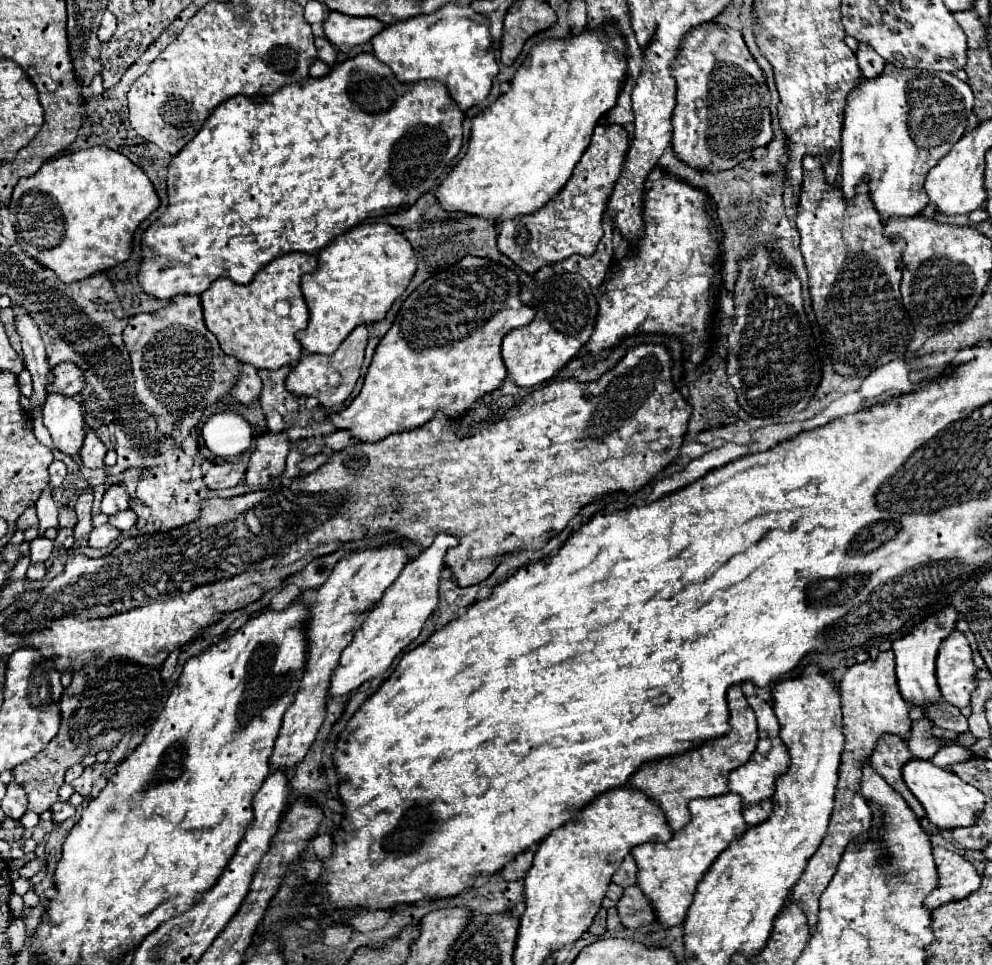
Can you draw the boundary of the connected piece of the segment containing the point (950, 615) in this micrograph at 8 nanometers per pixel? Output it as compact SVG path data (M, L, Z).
M946 607L926 619L922 619L908 635L896 639L892 643L892 651L896 655L896 675L902 697L912 705L930 705L940 699L940 689L936 681L936 655L940 643L954 631L954 623L958 619L958 611L954 607Z

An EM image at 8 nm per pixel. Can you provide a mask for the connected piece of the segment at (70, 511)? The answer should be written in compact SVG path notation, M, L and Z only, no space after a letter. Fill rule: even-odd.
M60 507L60 527L74 527L76 525L76 511L74 507Z

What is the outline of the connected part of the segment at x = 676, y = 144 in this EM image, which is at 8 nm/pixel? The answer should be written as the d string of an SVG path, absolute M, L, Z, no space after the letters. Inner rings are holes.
M712 21L690 29L670 69L676 77L672 149L682 163L710 173L728 171L750 159L756 147L766 147L772 141L774 131L766 77L740 31Z

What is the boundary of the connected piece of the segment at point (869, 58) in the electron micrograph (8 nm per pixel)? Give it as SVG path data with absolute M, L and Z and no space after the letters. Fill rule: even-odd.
M858 43L858 51L856 51L856 57L858 57L858 65L864 73L866 79L874 79L882 73L886 61L874 51L872 45L864 45L864 43Z

